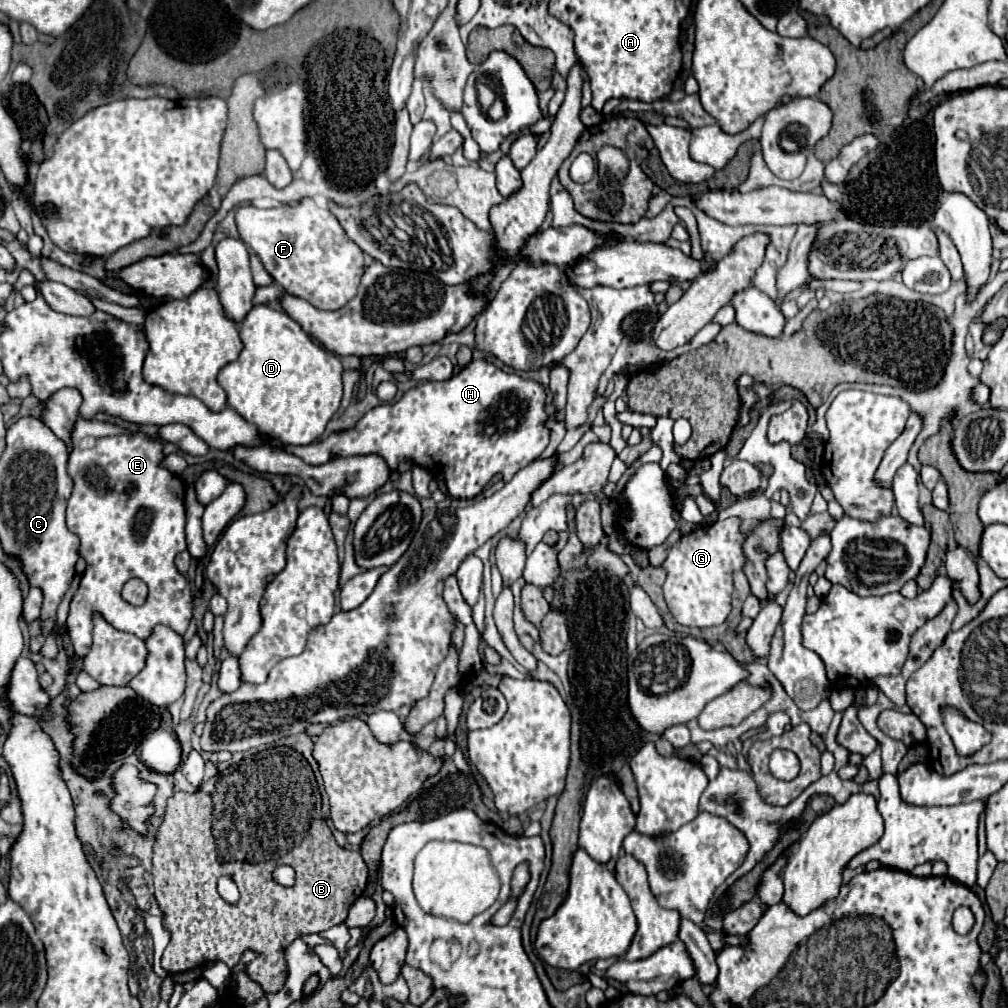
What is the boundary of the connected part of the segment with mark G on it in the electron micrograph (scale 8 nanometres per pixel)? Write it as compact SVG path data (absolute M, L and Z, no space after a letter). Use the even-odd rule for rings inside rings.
M726 518L722 522L714 522L712 526L696 528L672 546L662 564L662 568L668 572L664 582L664 600L678 624L704 628L718 626L728 618L732 572L742 570L744 566L744 538L746 536L740 532L740 520Z

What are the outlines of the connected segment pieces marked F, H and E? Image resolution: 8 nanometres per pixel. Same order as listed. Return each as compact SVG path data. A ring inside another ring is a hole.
M306 198L298 206L284 206L270 210L240 206L236 210L236 224L242 240L258 254L264 268L272 274L276 284L280 284L288 294L308 300L318 310L338 310L356 294L356 288L364 274L364 256L362 250L346 236L336 216L328 210L326 200Z
M474 360L462 368L460 374L452 376L446 382L426 382L416 388L410 388L398 402L380 404L370 410L352 430L336 432L326 440L312 442L312 446L286 446L288 452L300 456L308 464L326 464L334 456L356 456L356 454L378 454L386 460L390 470L410 458L430 474L434 468L438 474L446 472L446 486L452 498L470 500L482 492L482 488L492 480L492 476L502 474L504 480L510 480L518 470L536 460L548 446L546 430L546 412L544 412L544 390L532 380L524 380L516 374L506 374L486 360Z
M78 420L72 434L74 450L68 458L68 474L74 480L74 492L68 500L66 522L70 532L80 538L80 556L88 562L80 588L72 598L68 614L68 632L78 656L86 656L92 646L92 610L100 610L104 618L122 632L130 632L138 638L148 638L156 624L172 628L176 634L184 634L192 618L192 590L188 580L176 570L174 556L186 550L186 510L184 510L184 482L180 476L160 466L162 444L148 440L144 434L130 434L114 424L96 420ZM130 578L140 578L148 584L148 598L144 606L134 608L122 598L122 586Z

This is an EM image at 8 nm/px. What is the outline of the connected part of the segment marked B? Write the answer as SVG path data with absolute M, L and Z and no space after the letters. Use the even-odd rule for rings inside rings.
M274 746L274 748L268 748L268 750L262 750L258 754L252 754L252 756L246 756L240 766L230 766L228 770L224 770L218 780L216 776L206 780L198 792L194 794L184 794L184 792L176 792L172 798L168 798L166 802L166 812L164 812L164 820L158 828L158 834L156 834L156 842L154 842L154 866L152 866L152 876L154 876L154 886L156 886L156 902L164 914L164 928L170 932L170 944L168 948L164 950L164 956L162 956L162 968L168 972L168 974L180 974L180 972L186 972L186 970L192 970L192 968L198 968L198 966L204 966L204 964L210 964L212 960L220 960L224 962L226 966L234 966L238 964L238 960L242 958L244 950L254 950L258 954L256 960L252 960L248 966L246 966L246 974L258 982L262 986L264 992L278 992L282 990L284 982L286 982L286 976L288 976L288 966L286 966L286 958L284 958L284 948L288 944L292 944L296 938L304 936L304 934L318 934L318 932L324 932L332 926L338 926L338 924L344 924L346 916L348 916L348 910L350 906L356 902L356 898L362 896L364 888L366 888L366 878L368 878L368 868L366 868L366 862L364 858L360 856L360 852L350 852L346 848L340 848L332 836L332 830L328 828L328 824L324 822L322 818L322 812L320 812L320 792L318 792L318 784L316 784L316 778L314 778L314 772L310 768L310 764L306 762L306 758L296 752L294 748L290 746ZM216 792L216 822L214 822L214 800L212 800L212 794ZM274 864L288 864L296 870L296 884L292 888L284 888L280 884L276 884L272 880L272 870L274 870ZM220 876L234 876L238 888L240 888L240 900L236 904L228 904L216 890L216 882Z

